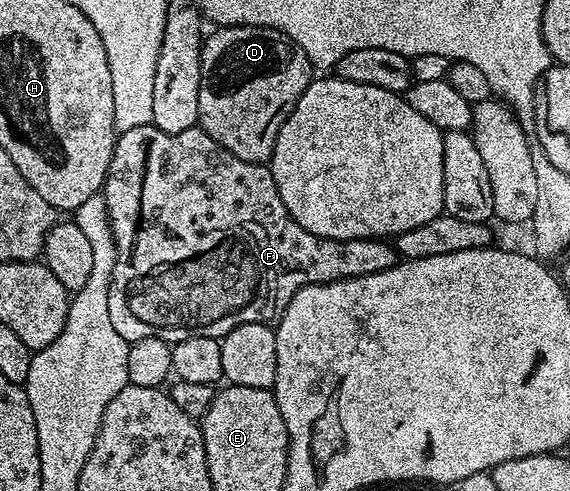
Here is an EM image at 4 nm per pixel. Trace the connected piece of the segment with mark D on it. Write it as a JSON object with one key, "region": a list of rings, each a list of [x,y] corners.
{"region":[[[222,26],[213,31],[201,48],[198,125],[234,156],[267,163],[282,124],[313,80],[313,64],[298,44],[269,26]]]}

